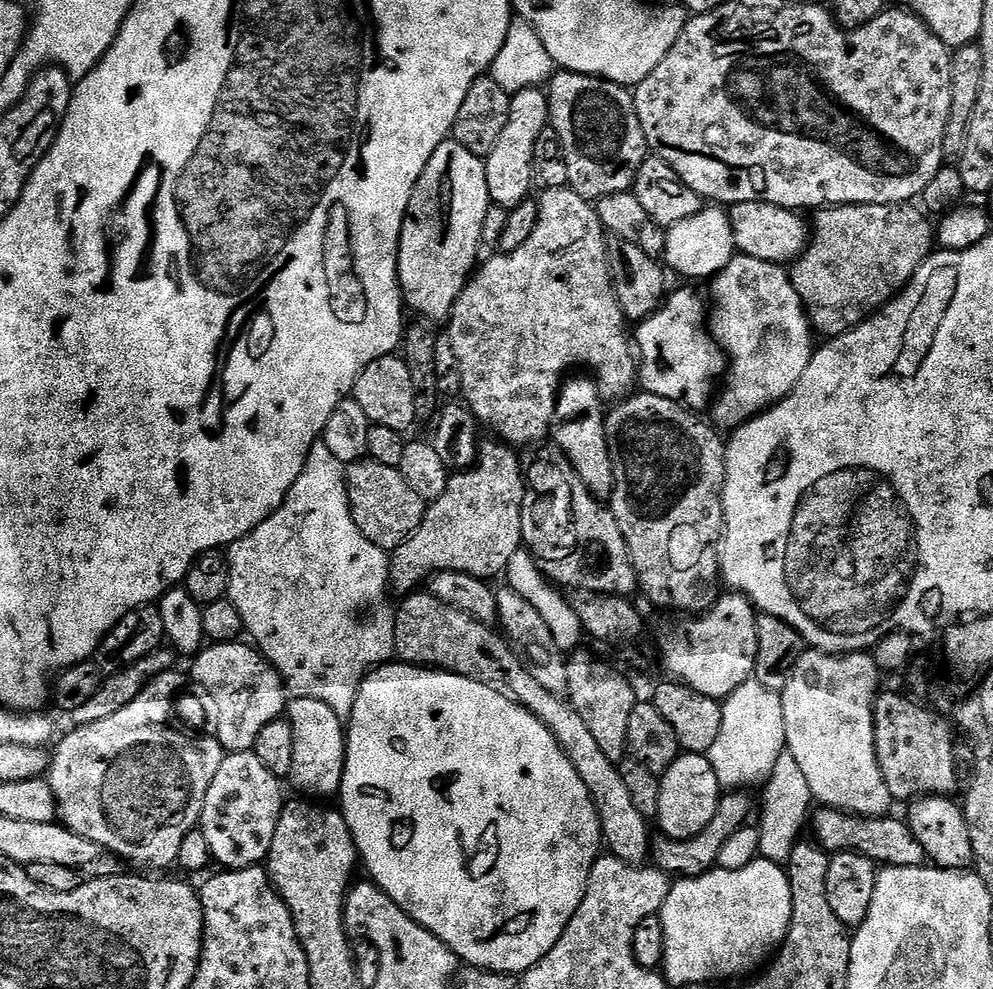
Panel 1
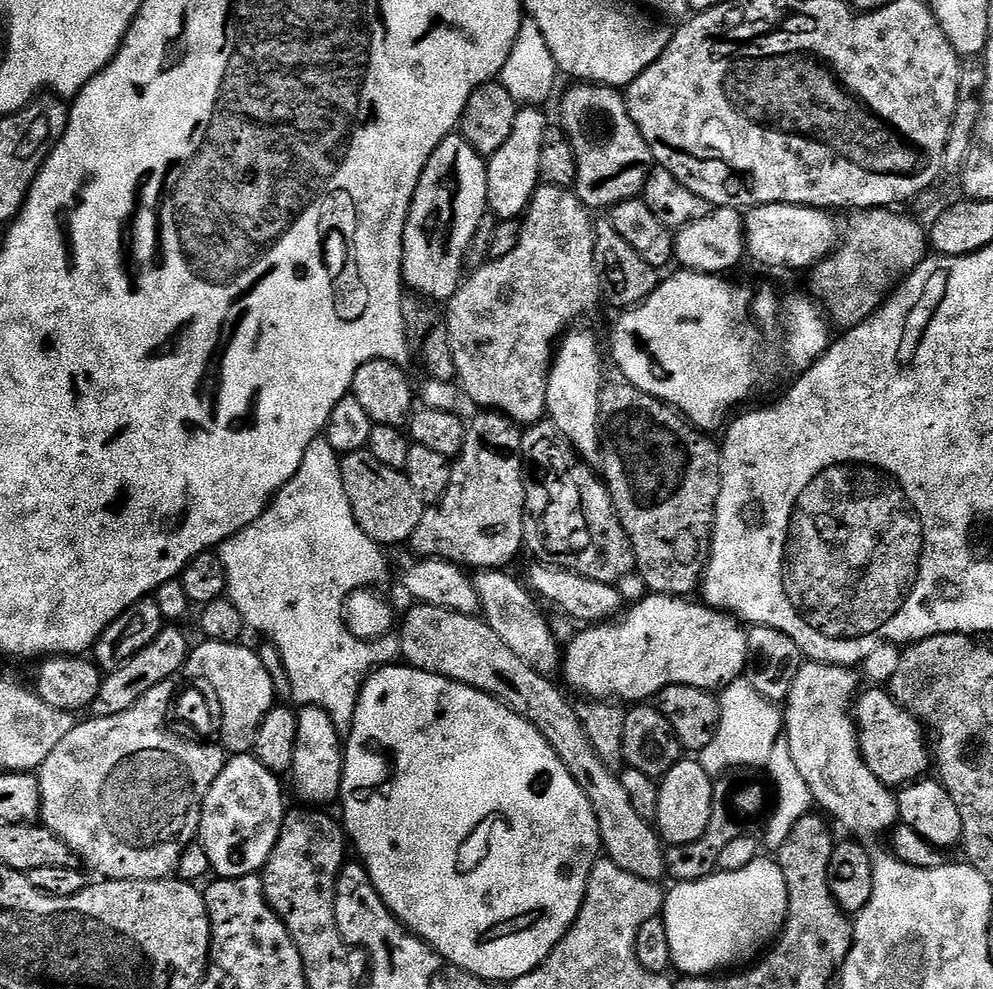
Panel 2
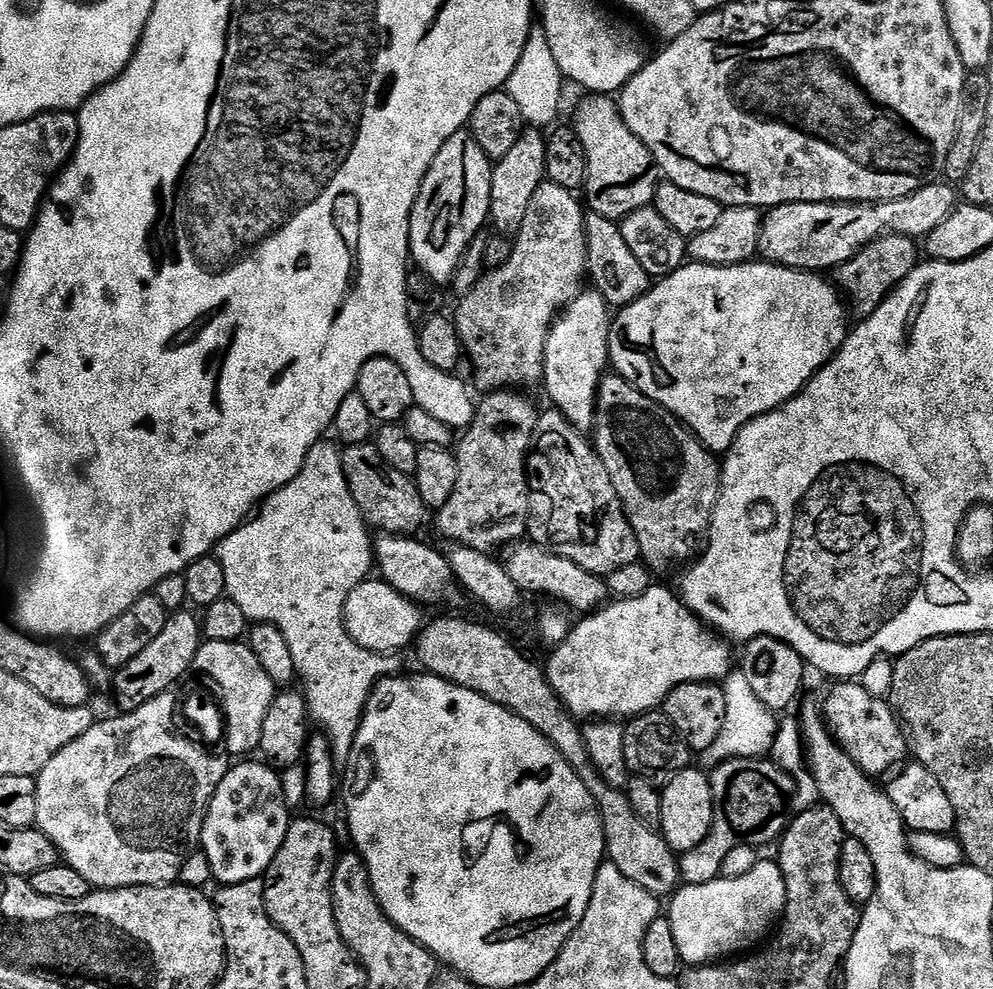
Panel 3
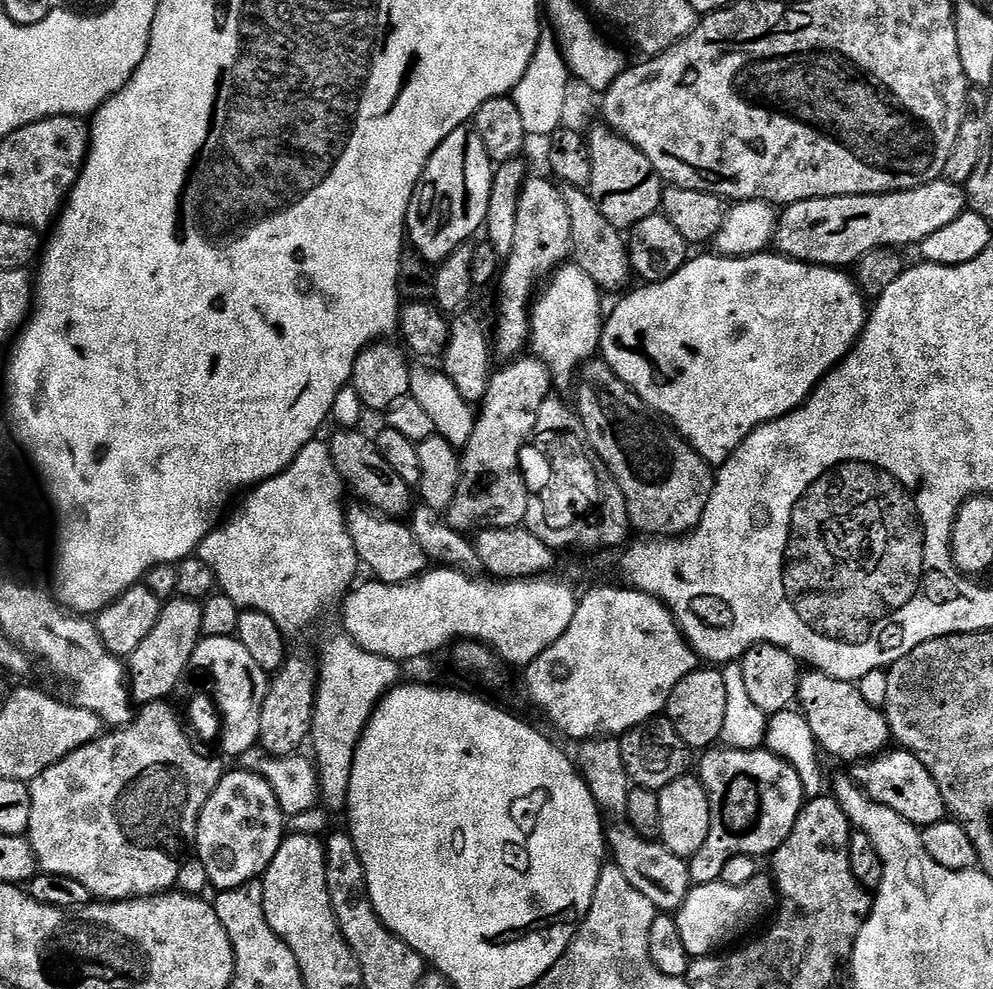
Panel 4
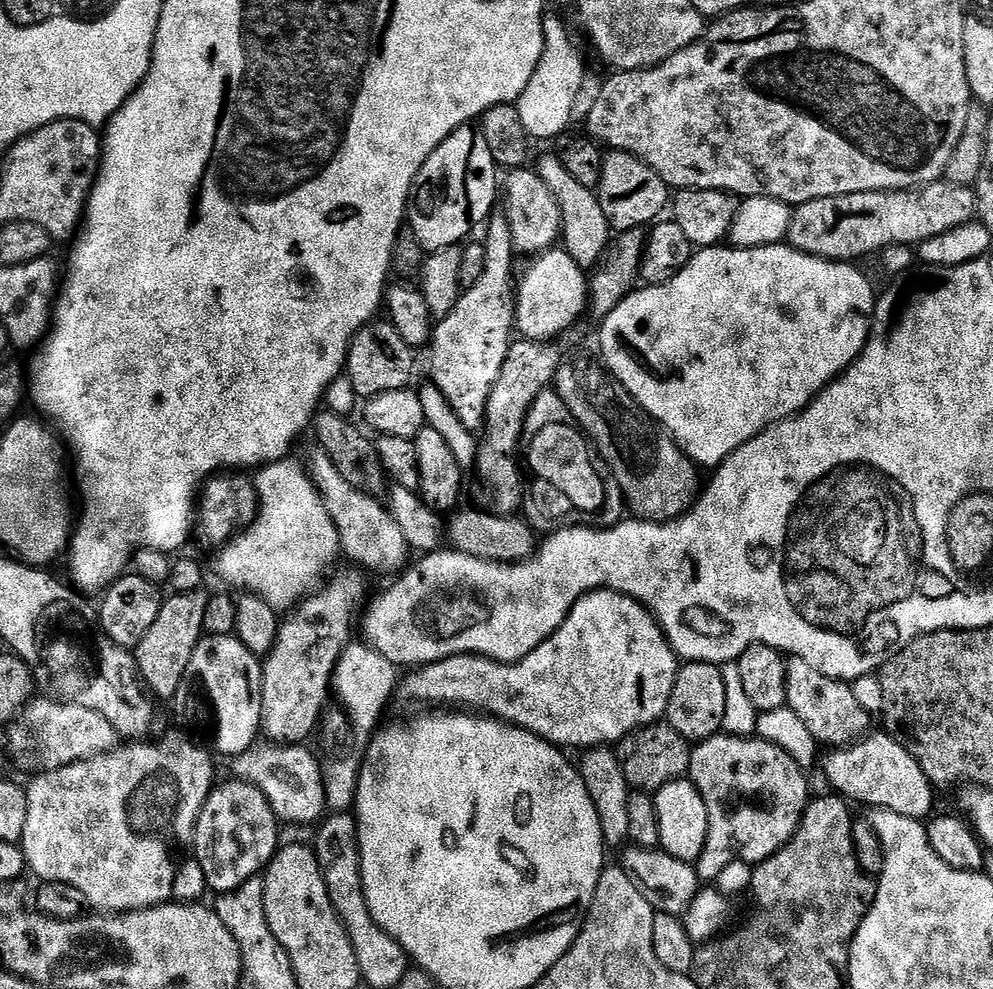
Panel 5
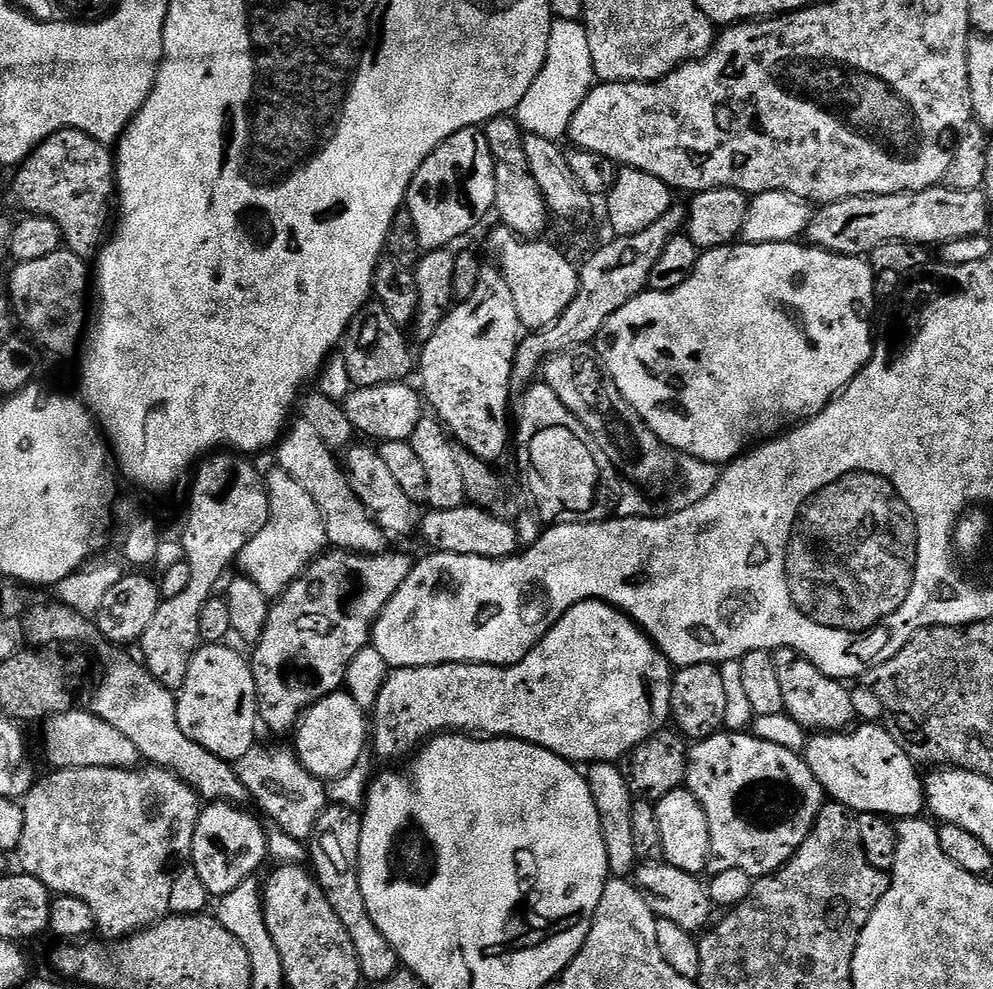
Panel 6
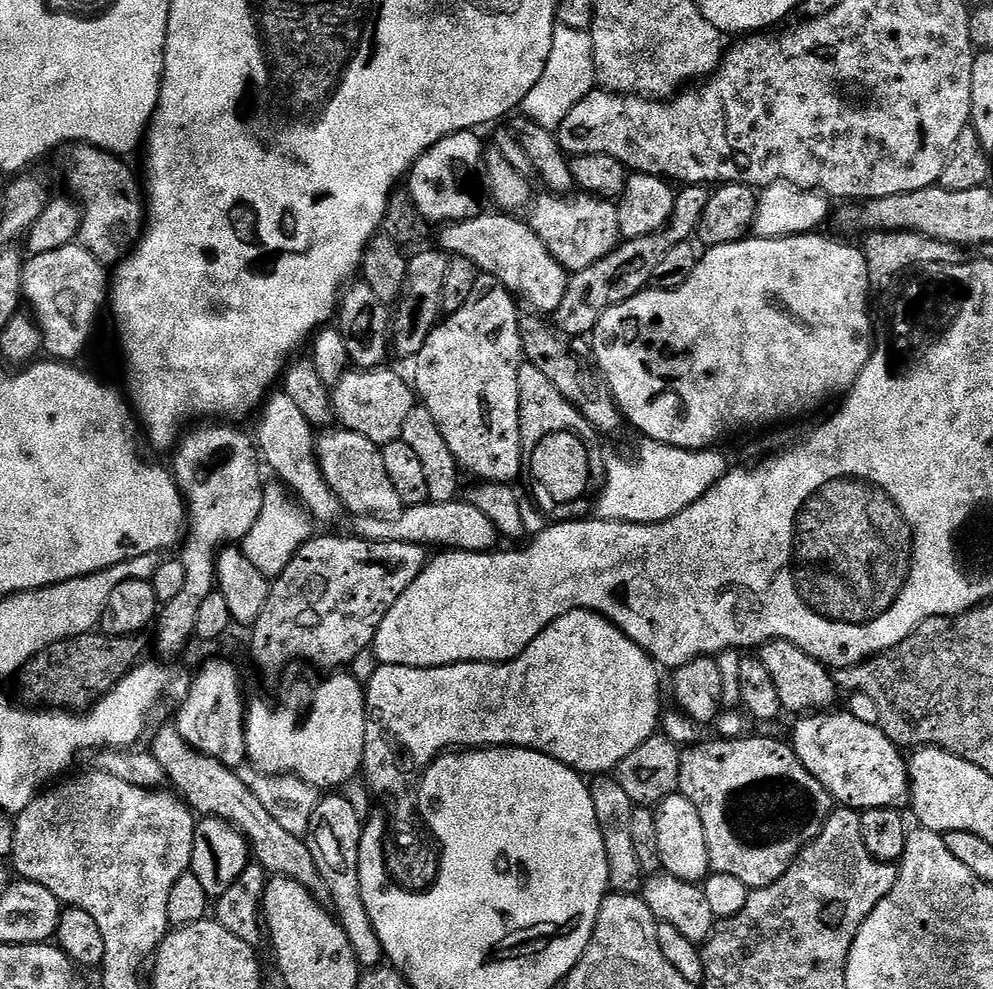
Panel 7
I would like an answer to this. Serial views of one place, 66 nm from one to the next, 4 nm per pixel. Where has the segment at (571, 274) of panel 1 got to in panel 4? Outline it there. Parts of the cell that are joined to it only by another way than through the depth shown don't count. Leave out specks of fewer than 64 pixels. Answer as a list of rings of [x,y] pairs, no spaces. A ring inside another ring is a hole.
[[[529,178],[520,191],[514,250],[510,250],[503,261],[498,276],[500,289],[496,292],[496,332],[494,328],[494,352],[497,357],[516,358],[529,347],[530,309],[534,297],[542,282],[547,281],[569,259],[572,251],[570,214],[566,211],[563,191],[551,179],[548,180]]]

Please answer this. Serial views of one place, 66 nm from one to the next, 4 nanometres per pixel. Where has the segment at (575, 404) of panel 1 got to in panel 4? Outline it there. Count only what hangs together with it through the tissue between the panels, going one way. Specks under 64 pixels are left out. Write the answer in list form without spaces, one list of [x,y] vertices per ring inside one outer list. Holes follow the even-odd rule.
[[[568,262],[552,273],[546,287],[535,297],[530,309],[530,348],[550,370],[557,389],[571,389],[580,369],[600,352],[606,319],[600,296],[602,292],[594,278],[575,262]]]

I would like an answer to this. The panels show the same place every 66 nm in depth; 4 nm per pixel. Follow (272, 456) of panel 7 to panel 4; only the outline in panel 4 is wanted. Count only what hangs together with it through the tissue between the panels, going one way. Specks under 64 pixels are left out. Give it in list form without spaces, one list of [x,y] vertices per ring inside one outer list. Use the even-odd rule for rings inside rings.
[[[364,506],[349,507],[348,533],[354,542],[361,565],[373,572],[375,579],[382,584],[404,584],[414,580],[430,567],[428,556],[412,538],[411,527],[396,518],[381,518],[377,513]]]

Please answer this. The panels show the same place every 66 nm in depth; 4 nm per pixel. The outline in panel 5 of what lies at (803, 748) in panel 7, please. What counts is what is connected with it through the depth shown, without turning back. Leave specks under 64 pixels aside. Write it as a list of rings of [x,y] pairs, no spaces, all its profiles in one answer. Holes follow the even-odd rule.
[[[869,734],[863,740],[829,751],[827,755],[825,760],[823,757],[822,768],[824,764],[824,776],[832,783],[831,791],[853,805],[869,804],[869,809],[890,810],[917,822],[927,821],[933,815],[933,784],[926,778],[922,766],[893,736]]]

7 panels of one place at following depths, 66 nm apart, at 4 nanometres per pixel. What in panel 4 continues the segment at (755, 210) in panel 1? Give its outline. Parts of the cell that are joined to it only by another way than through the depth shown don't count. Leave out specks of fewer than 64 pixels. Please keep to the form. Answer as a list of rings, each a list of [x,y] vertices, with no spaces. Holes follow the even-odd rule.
[[[943,178],[932,180],[929,184],[922,185],[921,188],[911,188],[905,192],[883,192],[877,196],[835,196],[834,198],[810,198],[802,202],[794,202],[787,205],[779,213],[776,222],[776,235],[774,237],[774,248],[781,256],[787,256],[790,260],[801,260],[804,264],[821,264],[824,268],[839,268],[843,269],[844,264],[855,265],[863,256],[868,255],[869,252],[875,252],[877,249],[888,250],[893,246],[900,246],[896,244],[913,244],[919,245],[921,241],[930,237],[930,235],[937,233],[941,230],[942,226],[949,225],[954,219],[958,218],[968,208],[968,194],[967,191],[959,184],[951,184],[950,181]]]

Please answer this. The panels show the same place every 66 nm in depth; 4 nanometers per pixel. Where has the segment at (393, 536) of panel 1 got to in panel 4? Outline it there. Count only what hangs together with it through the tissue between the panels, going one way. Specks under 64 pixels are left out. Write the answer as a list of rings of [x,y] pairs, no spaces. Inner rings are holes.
[[[336,430],[332,440],[327,441],[328,449],[336,472],[340,475],[343,487],[348,488],[357,496],[361,505],[367,506],[371,511],[384,518],[400,518],[413,507],[414,492],[382,458],[376,449],[376,441],[371,435],[363,436],[360,430]]]

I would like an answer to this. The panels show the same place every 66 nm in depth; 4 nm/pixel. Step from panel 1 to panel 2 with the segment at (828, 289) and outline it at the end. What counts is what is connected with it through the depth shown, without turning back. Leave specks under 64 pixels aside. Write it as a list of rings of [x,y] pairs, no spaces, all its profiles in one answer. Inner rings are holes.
[[[870,208],[860,210],[843,229],[836,249],[811,269],[811,295],[822,305],[827,319],[840,330],[866,322],[888,297],[907,280],[909,274],[929,255],[929,233],[900,210]]]

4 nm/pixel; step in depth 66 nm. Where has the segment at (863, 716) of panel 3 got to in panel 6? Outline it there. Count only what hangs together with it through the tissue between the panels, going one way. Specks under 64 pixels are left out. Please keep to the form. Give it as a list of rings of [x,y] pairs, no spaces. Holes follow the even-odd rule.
[[[789,648],[775,649],[772,652],[772,661],[774,670],[778,673],[778,682],[782,685],[785,712],[809,733],[842,732],[857,719],[852,693],[847,683],[822,674],[822,670],[818,670],[818,666],[814,666],[812,661]]]

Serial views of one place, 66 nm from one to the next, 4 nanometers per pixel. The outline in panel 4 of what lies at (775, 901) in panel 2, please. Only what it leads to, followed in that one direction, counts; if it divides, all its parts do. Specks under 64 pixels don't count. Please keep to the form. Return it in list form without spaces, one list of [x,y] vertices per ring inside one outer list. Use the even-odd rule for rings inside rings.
[[[758,874],[746,886],[726,886],[722,883],[697,884],[689,891],[684,904],[675,913],[678,930],[682,934],[682,942],[686,945],[689,956],[711,956],[723,946],[727,940],[744,932],[755,920],[760,920],[774,908],[777,899],[776,889],[769,877]]]

